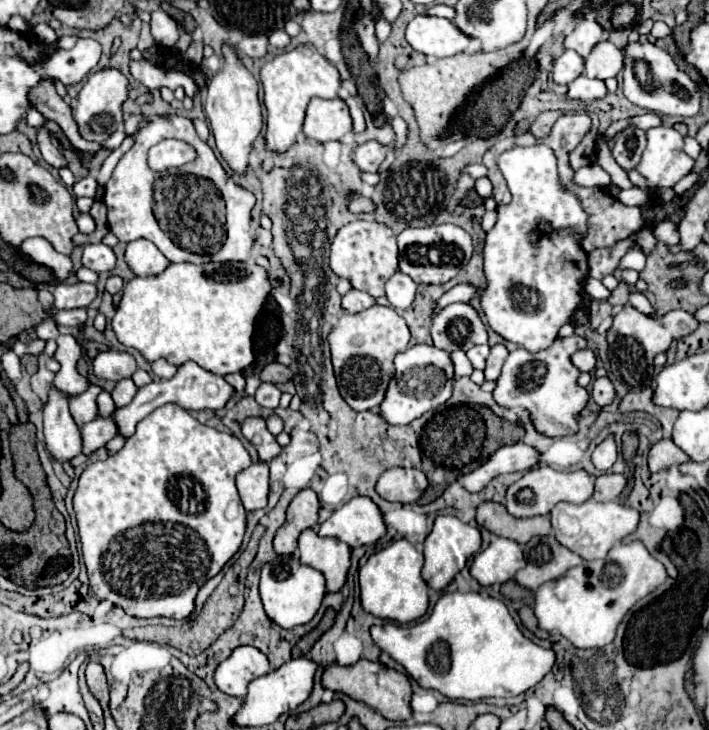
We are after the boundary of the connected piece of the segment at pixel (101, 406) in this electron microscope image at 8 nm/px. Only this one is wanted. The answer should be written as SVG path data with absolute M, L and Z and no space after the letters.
M102 391L102 393L98 395L98 411L100 411L102 417L108 417L108 415L112 415L112 413L116 411L114 401L112 401L112 397L110 397L108 391Z

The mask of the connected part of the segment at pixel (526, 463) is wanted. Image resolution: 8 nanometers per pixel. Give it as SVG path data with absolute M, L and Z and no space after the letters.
M516 441L512 445L504 445L498 451L494 451L486 463L482 463L476 471L470 471L468 475L460 475L460 483L476 493L482 491L490 479L512 473L512 471L528 471L538 465L538 451L534 447L528 447L524 441Z

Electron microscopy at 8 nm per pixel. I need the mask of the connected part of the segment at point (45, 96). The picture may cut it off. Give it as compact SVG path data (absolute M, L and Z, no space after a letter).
M44 79L44 83L38 83L32 91L28 91L28 99L30 99L32 107L38 109L38 113L42 113L48 121L54 121L60 125L60 129L66 133L66 137L70 139L70 143L76 149L80 149L84 153L96 153L102 149L100 143L92 143L92 141L86 141L80 137L78 125L72 117L72 109L56 93L54 83L48 83L48 79Z

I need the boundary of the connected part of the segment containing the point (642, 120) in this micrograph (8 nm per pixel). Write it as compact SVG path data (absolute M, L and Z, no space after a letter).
M646 113L646 115L642 115L642 117L632 117L632 119L628 119L628 123L630 123L630 125L638 125L638 127L644 129L644 131L662 125L662 121L660 121L660 117L658 117L656 113Z

